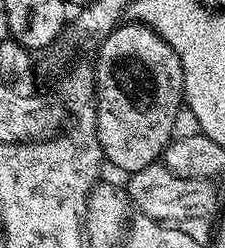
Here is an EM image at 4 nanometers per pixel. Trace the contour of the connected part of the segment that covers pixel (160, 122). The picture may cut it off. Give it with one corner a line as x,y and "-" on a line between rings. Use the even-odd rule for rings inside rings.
123,21
115,30
106,38
101,39
98,50
98,59
92,62
95,78
95,108
96,120
98,121
98,138
102,145
102,156
107,163
110,162
118,170
126,170
127,175
140,172
140,168
147,168
149,165
157,163
159,159
166,153
166,145
175,137
174,125
178,122
178,113
184,110
184,95
182,93
182,85
184,84
184,72
180,64
180,56
176,56
174,49
161,38
150,26
143,26
140,22

